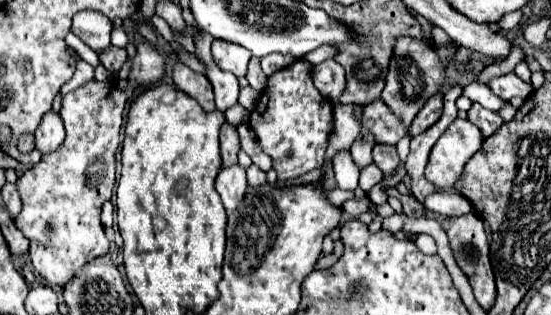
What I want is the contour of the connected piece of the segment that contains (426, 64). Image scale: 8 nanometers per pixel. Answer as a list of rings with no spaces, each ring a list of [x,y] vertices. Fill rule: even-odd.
[[[403,37],[399,39],[399,43],[395,45],[395,55],[391,57],[391,65],[389,65],[389,75],[385,81],[385,89],[381,93],[381,101],[395,113],[399,115],[401,123],[407,129],[409,135],[409,125],[415,119],[417,111],[423,107],[423,103],[437,91],[441,91],[445,83],[445,67],[441,63],[441,59],[437,57],[435,49],[431,49],[429,45],[425,45],[421,39],[411,39],[411,37]]]

